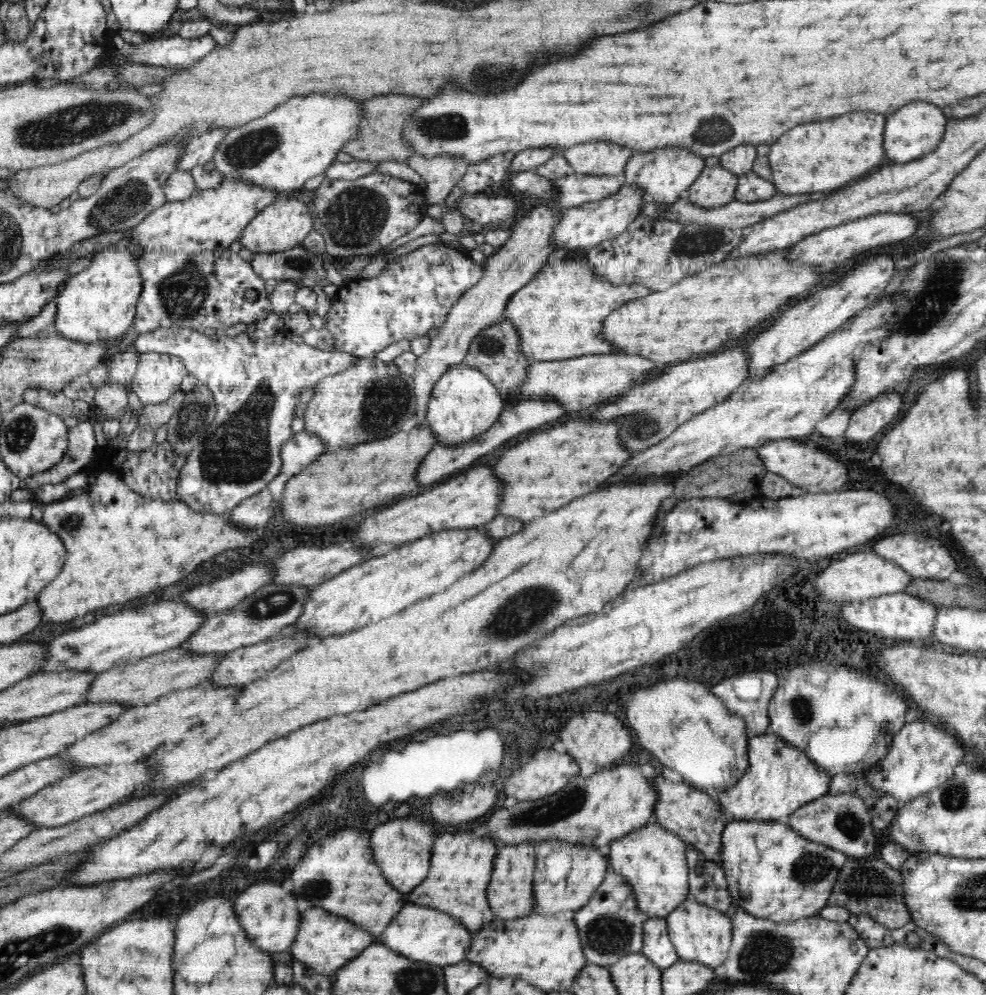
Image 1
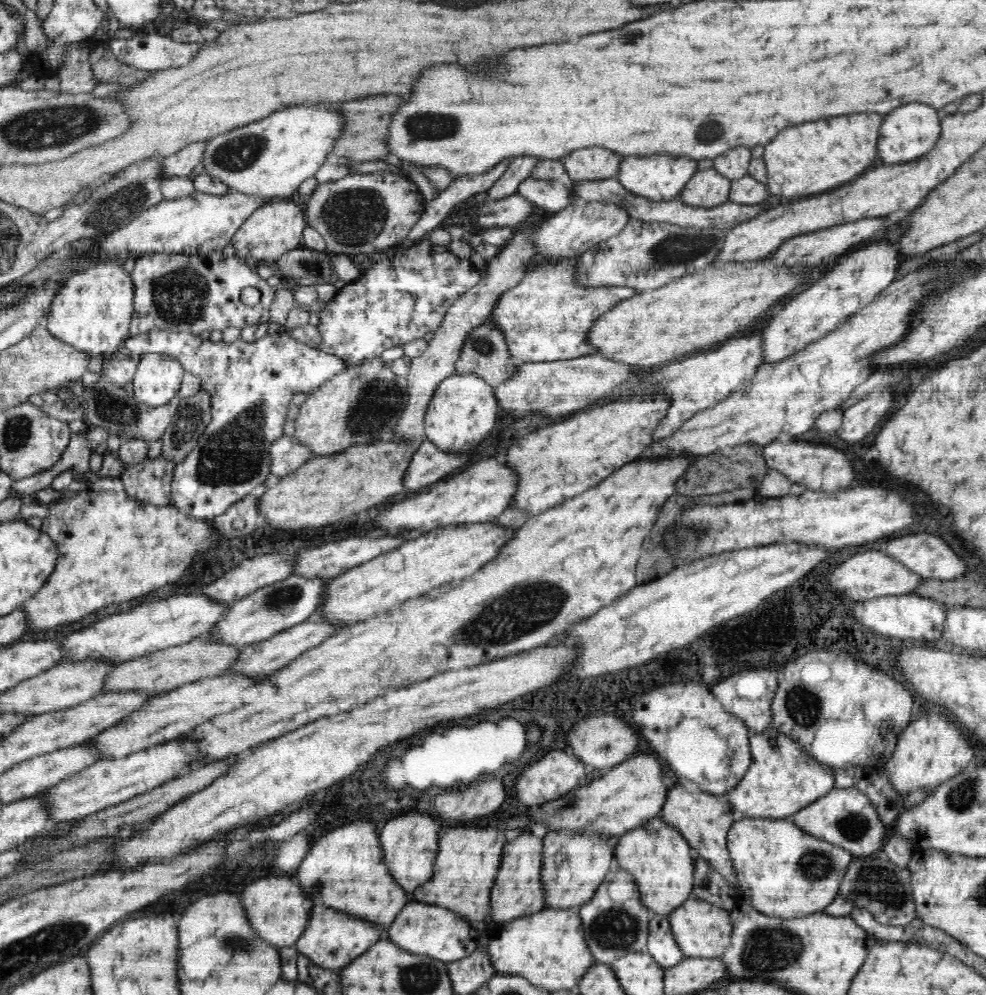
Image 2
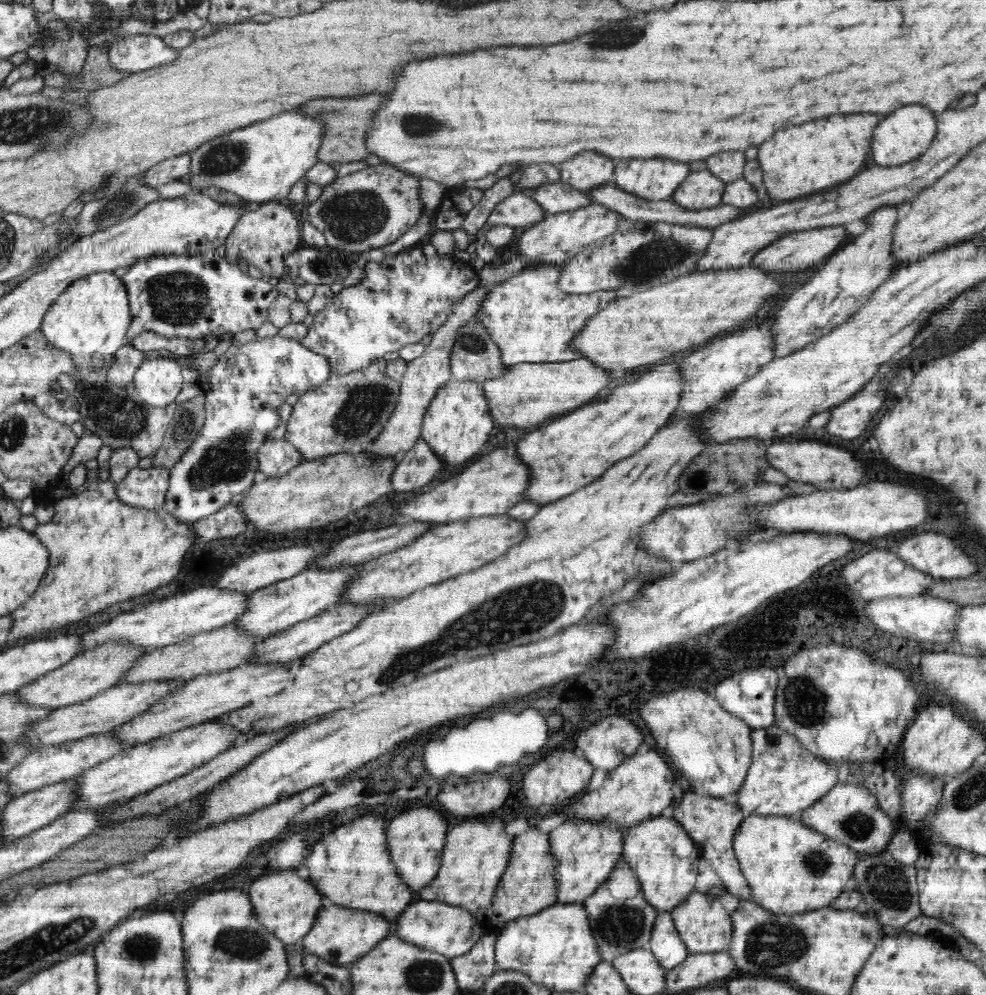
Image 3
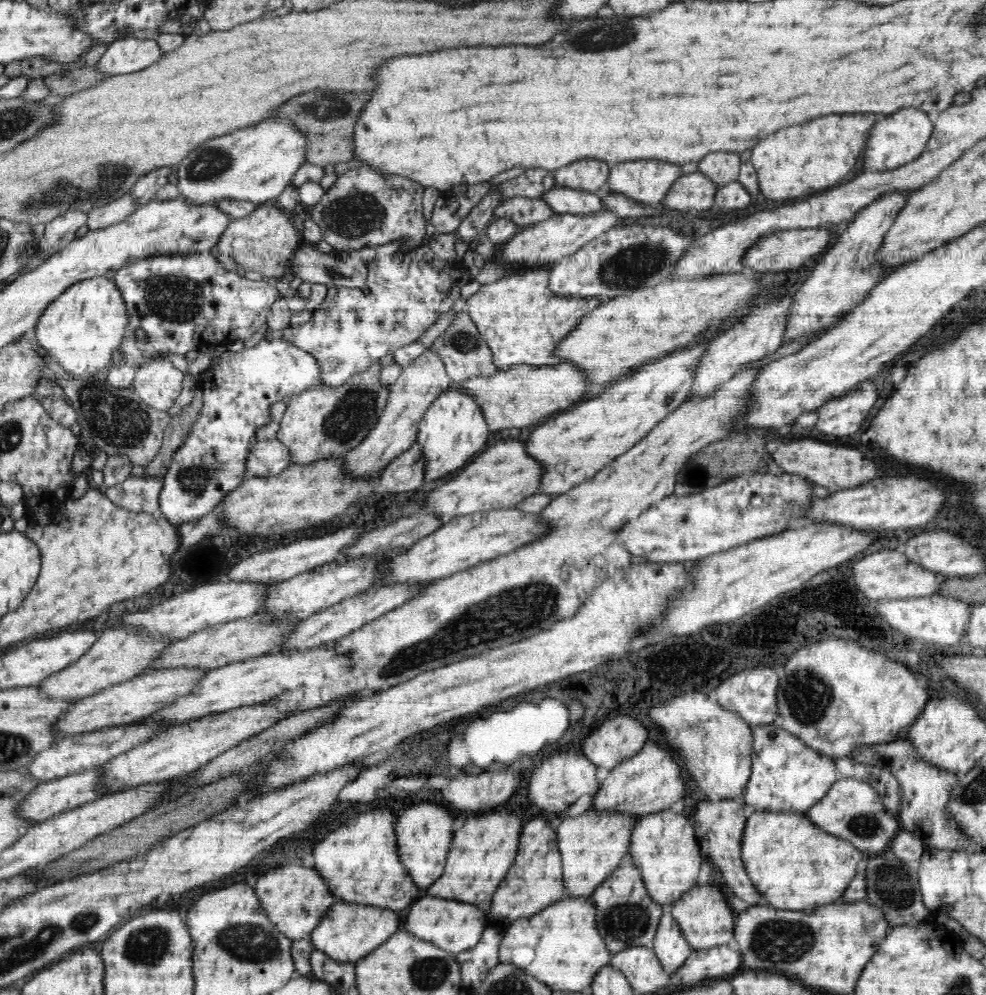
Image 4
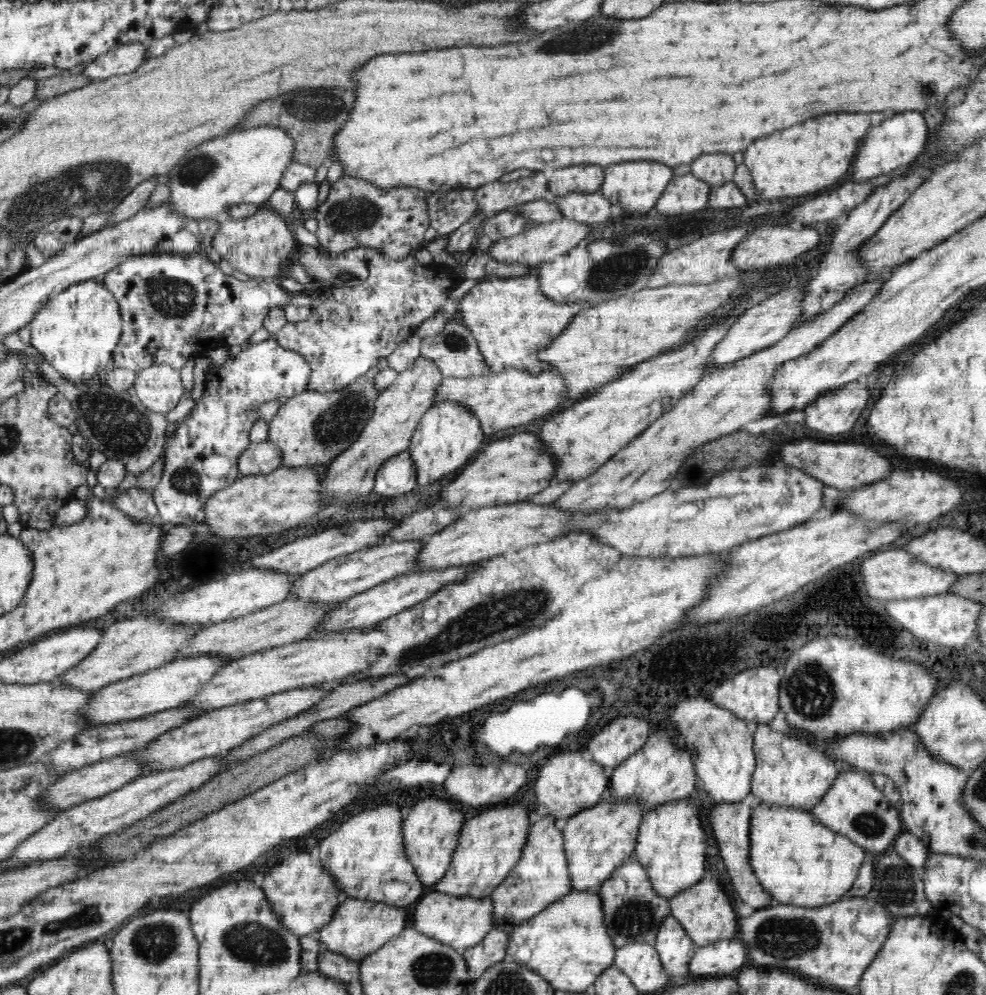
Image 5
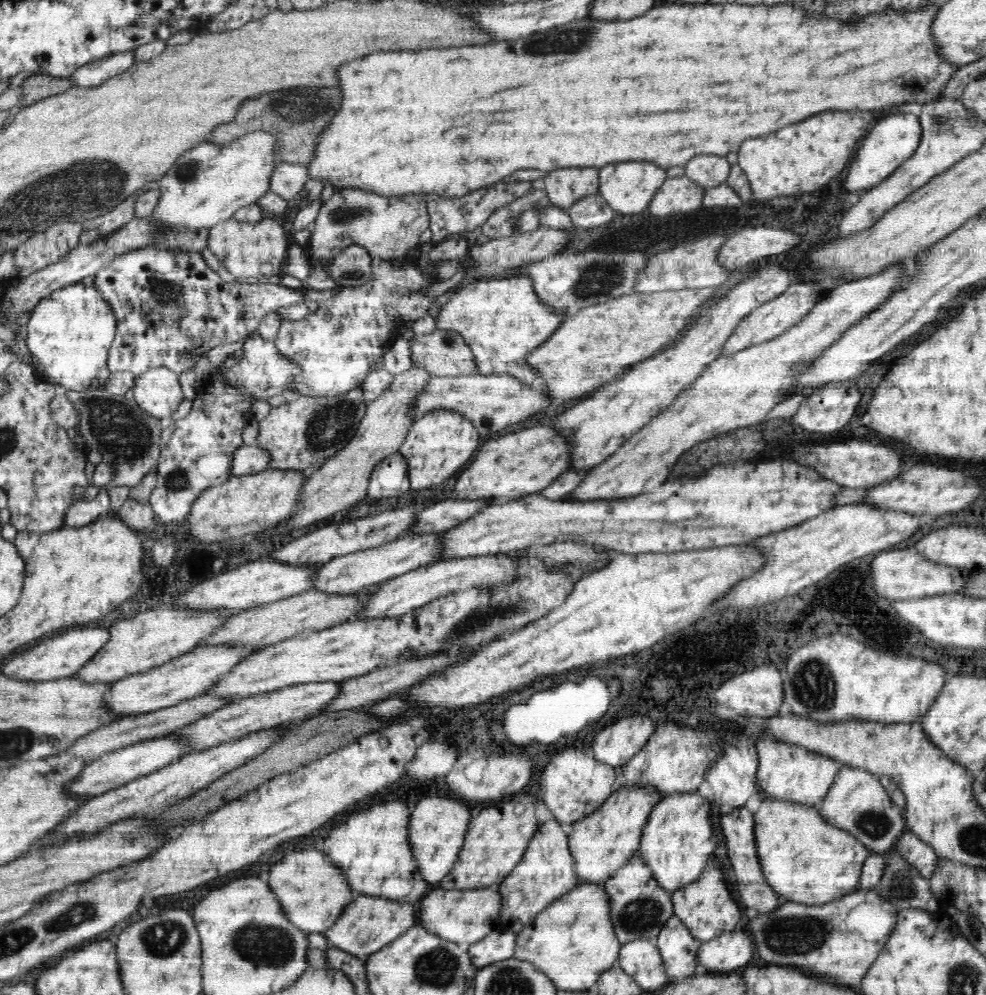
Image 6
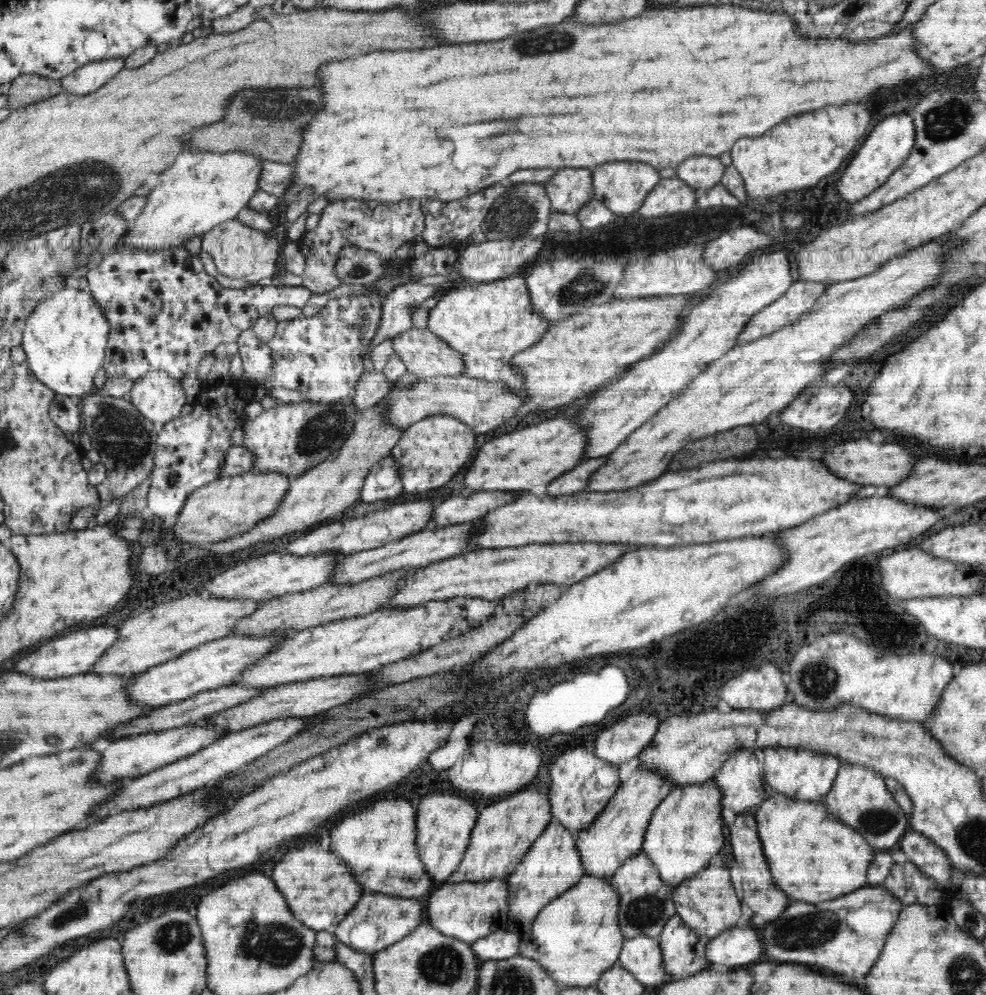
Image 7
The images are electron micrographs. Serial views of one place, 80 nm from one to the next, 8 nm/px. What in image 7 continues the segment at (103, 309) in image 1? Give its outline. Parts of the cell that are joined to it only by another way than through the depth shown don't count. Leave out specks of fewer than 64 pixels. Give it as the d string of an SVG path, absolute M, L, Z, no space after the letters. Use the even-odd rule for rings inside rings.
M70 282L63 290L54 292L53 296L42 300L38 306L34 307L25 322L21 347L26 353L28 368L36 379L55 393L78 398L92 393L95 387L94 376L103 367L103 356L109 334L110 323L107 322L92 293L83 292L75 283Z

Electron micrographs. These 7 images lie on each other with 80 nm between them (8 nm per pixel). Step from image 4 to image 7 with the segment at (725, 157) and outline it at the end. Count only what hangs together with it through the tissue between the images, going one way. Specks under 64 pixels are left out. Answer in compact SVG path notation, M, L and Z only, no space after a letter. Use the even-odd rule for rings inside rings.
M696 156L684 160L675 169L676 177L682 182L698 191L703 191L719 183L725 166L718 158Z

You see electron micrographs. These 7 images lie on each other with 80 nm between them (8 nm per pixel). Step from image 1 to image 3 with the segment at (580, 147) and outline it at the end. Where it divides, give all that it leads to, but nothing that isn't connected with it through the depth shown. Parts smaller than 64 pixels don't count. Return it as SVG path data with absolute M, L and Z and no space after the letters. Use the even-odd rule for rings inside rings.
M584 152L582 156L576 156L574 160L558 165L560 181L575 189L588 191L613 180L615 162L594 152Z

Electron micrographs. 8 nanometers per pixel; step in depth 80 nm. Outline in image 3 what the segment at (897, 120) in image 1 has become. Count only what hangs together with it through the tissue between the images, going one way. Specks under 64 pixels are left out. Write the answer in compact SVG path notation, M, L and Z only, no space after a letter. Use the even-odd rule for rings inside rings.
M918 104L904 106L888 114L874 130L872 138L872 160L874 164L884 167L900 166L915 161L923 152L926 152L934 140L937 131L935 113Z

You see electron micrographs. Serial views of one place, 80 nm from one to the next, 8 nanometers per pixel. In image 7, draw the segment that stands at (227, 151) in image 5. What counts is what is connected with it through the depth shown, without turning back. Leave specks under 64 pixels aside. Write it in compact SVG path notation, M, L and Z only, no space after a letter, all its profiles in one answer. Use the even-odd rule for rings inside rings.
M240 151L212 153L182 152L166 170L152 180L152 190L142 212L129 224L121 238L121 246L137 250L164 250L183 247L186 240L203 236L211 228L237 218L253 194L259 190L258 181L262 159Z

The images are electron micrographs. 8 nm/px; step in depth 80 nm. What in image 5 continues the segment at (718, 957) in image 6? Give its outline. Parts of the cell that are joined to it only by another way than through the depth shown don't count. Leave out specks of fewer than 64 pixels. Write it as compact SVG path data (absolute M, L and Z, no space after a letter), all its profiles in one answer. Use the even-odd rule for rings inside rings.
M739 934L729 939L699 947L690 960L687 979L716 978L735 975L743 970L750 960Z

